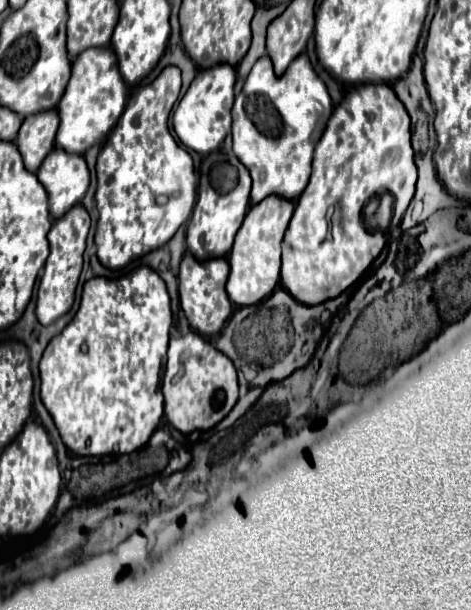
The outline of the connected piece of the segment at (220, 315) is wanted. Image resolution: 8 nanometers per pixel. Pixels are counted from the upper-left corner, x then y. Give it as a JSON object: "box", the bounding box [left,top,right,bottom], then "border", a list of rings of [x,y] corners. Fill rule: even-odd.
{"box":[179,251,233,337],"border":[[[189,251],[185,253],[181,261],[181,271],[179,271],[179,301],[181,309],[191,325],[193,331],[199,335],[211,337],[219,335],[221,329],[225,327],[229,315],[233,313],[233,305],[227,297],[225,283],[229,277],[229,263],[227,259],[209,259],[209,261],[197,261]]]}

